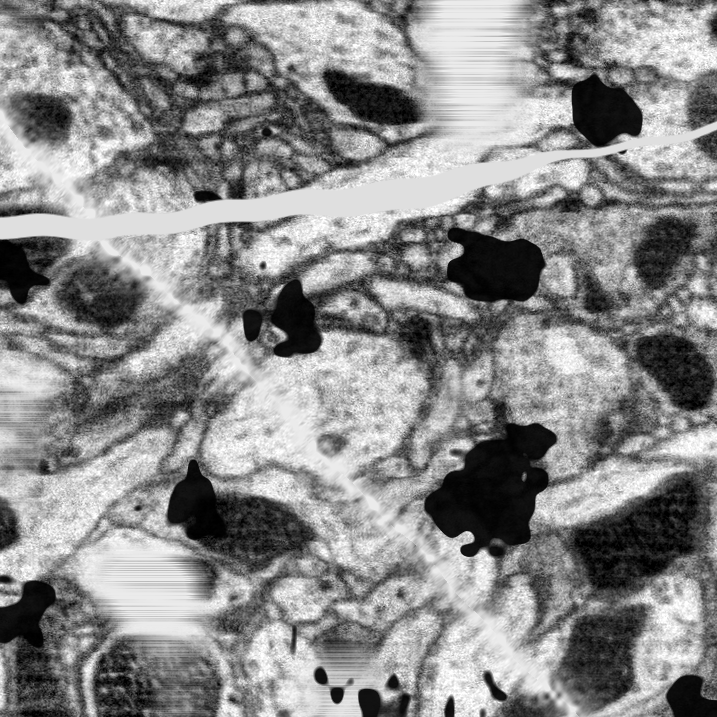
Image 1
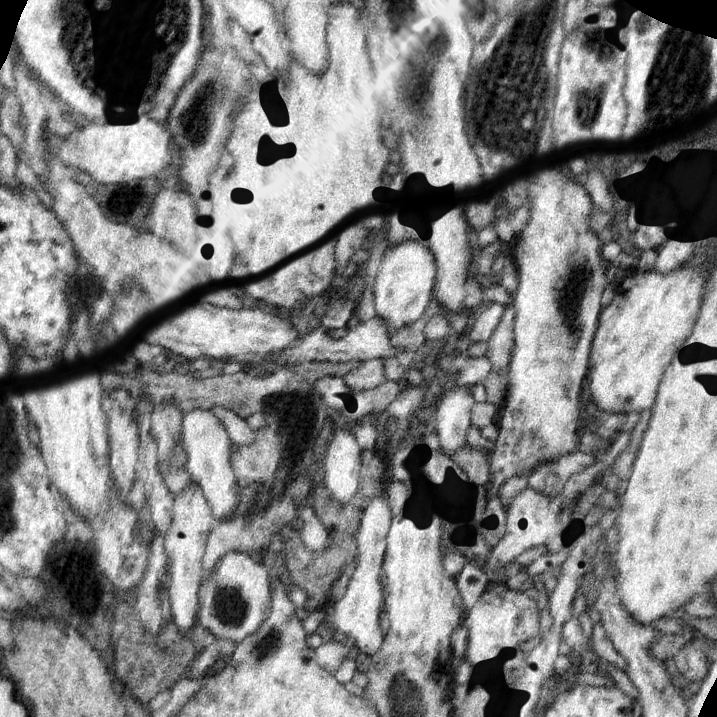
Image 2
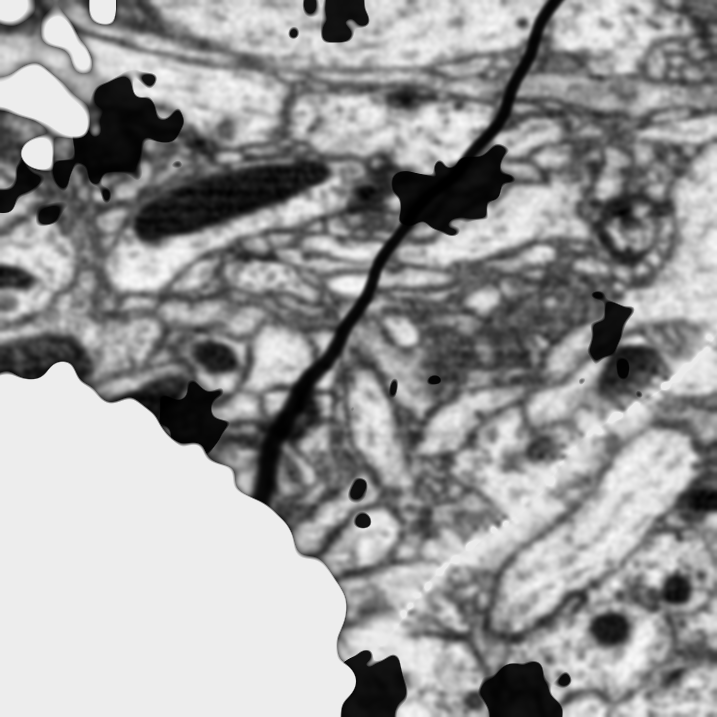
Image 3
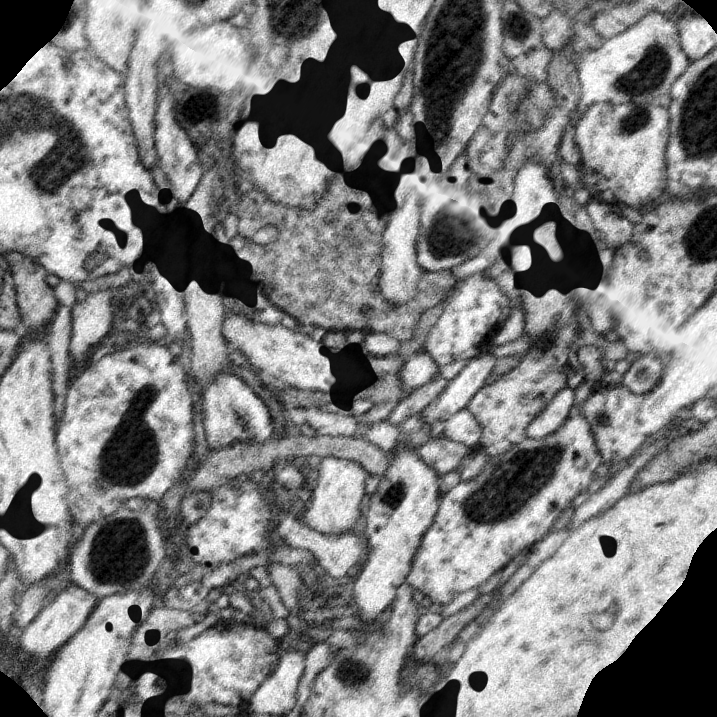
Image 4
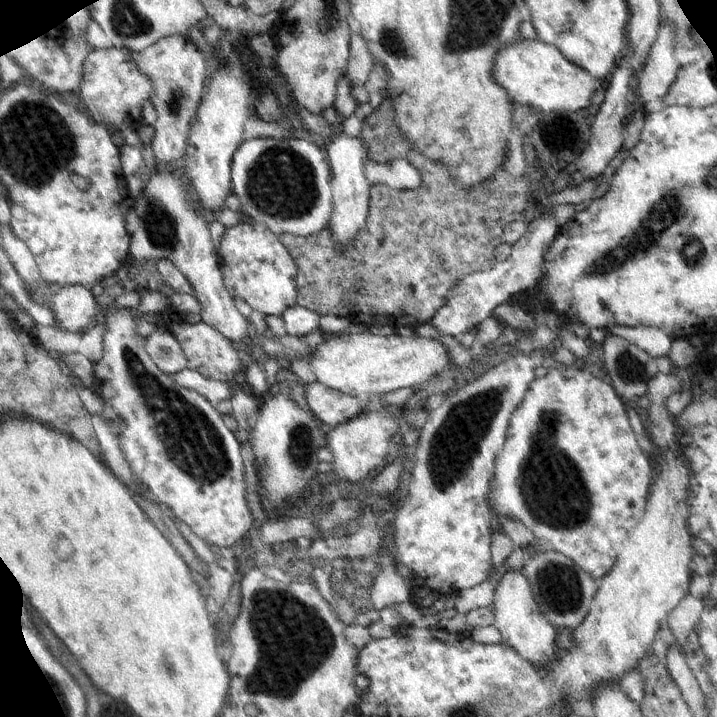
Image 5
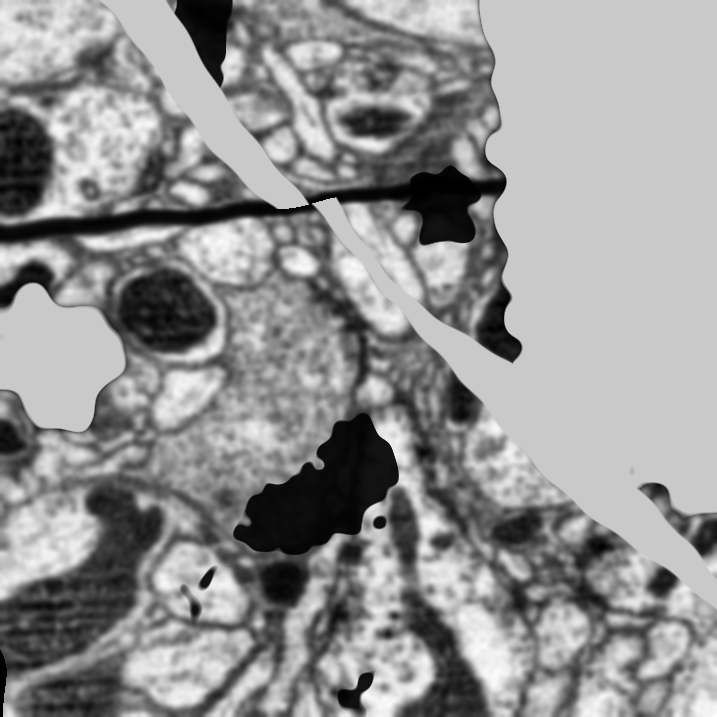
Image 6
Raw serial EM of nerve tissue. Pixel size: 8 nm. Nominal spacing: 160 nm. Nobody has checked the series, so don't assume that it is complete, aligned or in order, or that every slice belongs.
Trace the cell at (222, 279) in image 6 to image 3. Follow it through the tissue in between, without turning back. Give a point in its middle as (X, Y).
(257, 275)

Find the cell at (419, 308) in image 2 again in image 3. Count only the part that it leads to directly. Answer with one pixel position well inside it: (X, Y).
(283, 353)

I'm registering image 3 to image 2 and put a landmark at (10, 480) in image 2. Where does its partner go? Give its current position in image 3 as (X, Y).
(638, 605)

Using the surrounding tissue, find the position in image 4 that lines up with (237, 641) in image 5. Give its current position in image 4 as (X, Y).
(415, 678)

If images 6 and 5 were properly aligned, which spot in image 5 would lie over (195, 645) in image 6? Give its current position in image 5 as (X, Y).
(563, 34)

